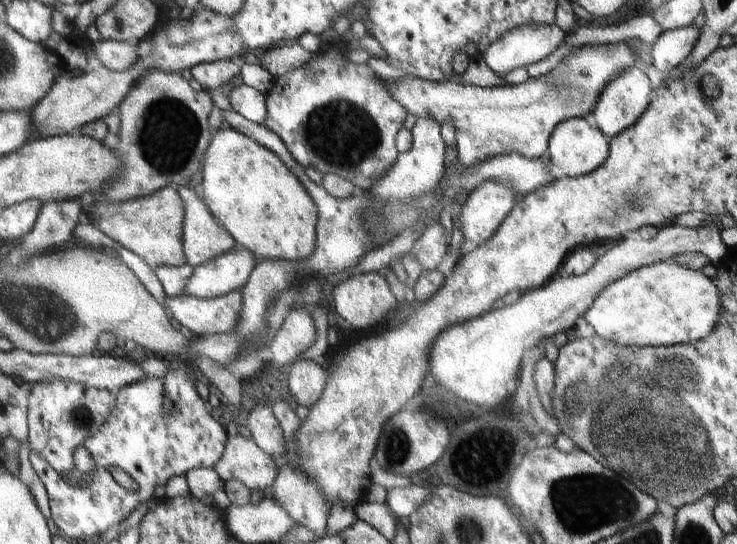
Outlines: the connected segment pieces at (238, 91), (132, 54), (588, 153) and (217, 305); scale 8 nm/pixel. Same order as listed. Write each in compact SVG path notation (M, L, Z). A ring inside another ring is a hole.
M246 84L234 86L230 90L228 100L232 105L232 110L246 118L249 122L255 124L264 124L266 116L268 116L268 108L266 108L266 98L262 92L258 92Z
M102 38L94 44L95 60L112 71L128 70L139 60L135 44Z
M586 117L569 118L559 122L549 138L547 155L560 175L579 177L594 172L604 164L609 153L609 138Z
M238 290L216 298L196 298L190 294L180 294L165 296L161 305L169 318L189 328L195 337L208 337L234 331L242 308L242 295Z

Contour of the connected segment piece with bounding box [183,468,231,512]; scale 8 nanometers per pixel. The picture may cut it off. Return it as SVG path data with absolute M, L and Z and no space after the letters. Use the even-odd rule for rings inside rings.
M195 468L183 474L187 492L198 500L209 500L212 505L224 512L230 505L230 498L226 496L226 488L222 478L214 469Z

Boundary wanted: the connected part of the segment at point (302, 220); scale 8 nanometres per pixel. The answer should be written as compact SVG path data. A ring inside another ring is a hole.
M230 126L216 130L205 151L202 178L199 189L206 209L258 261L298 262L314 252L318 212L312 198L294 172L256 140Z

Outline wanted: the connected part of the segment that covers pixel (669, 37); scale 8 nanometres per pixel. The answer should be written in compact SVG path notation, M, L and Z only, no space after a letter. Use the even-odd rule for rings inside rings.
M695 23L664 31L652 45L654 66L664 74L677 69L691 55L698 39L699 29Z

